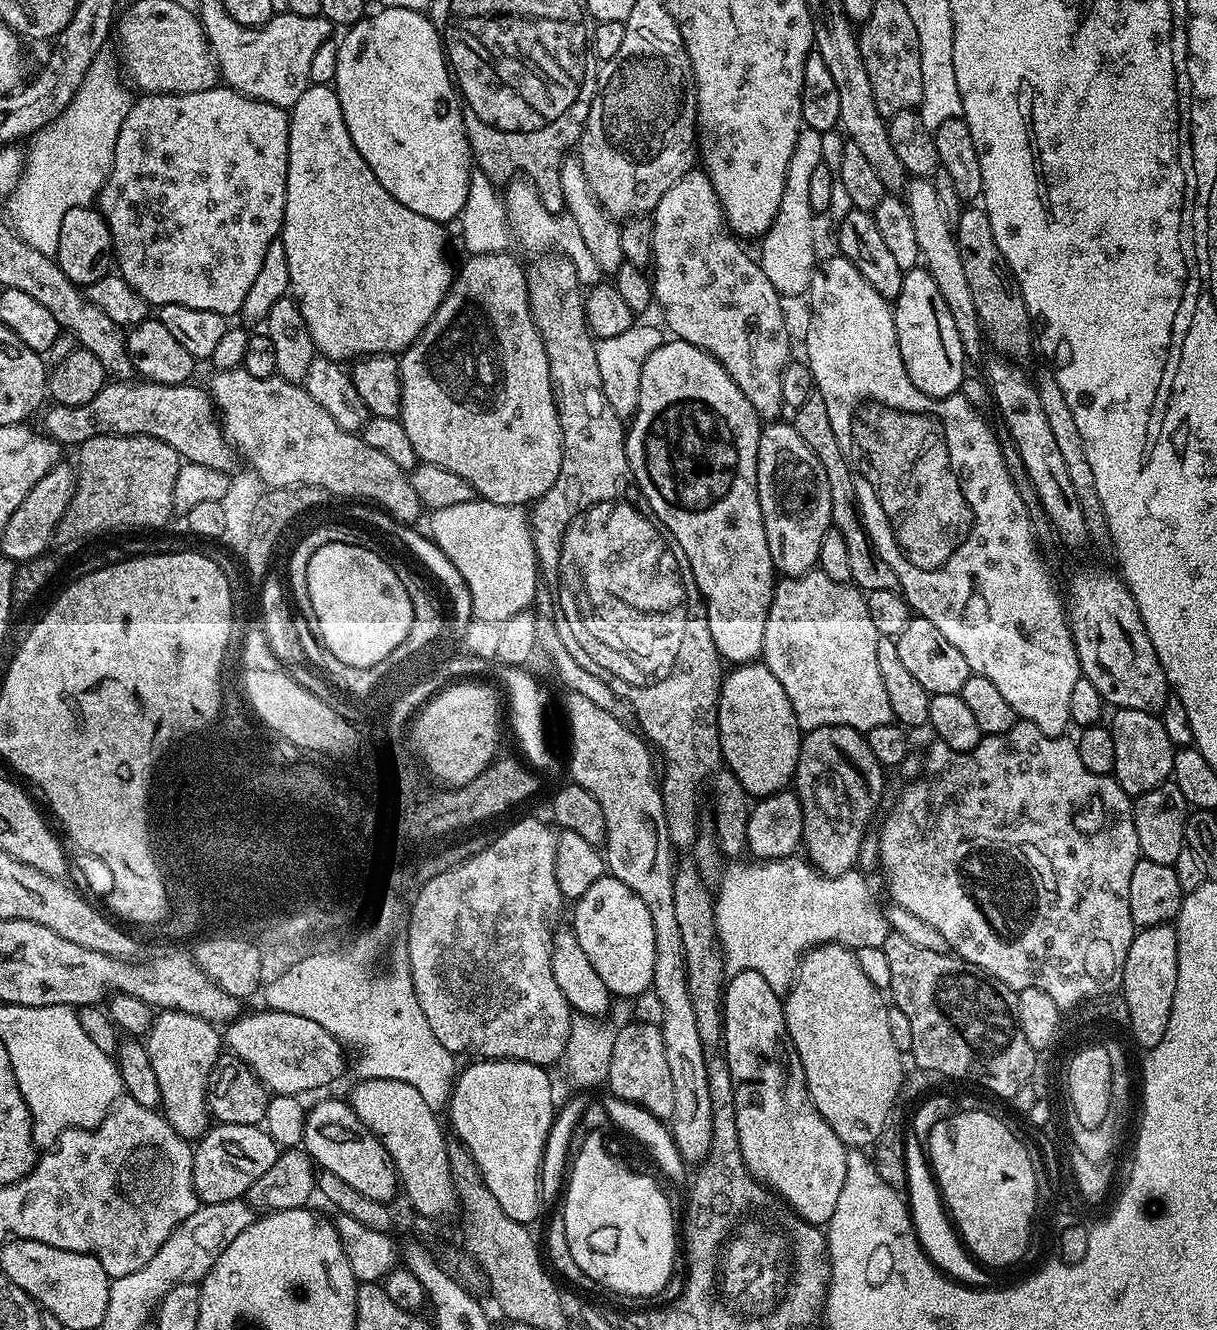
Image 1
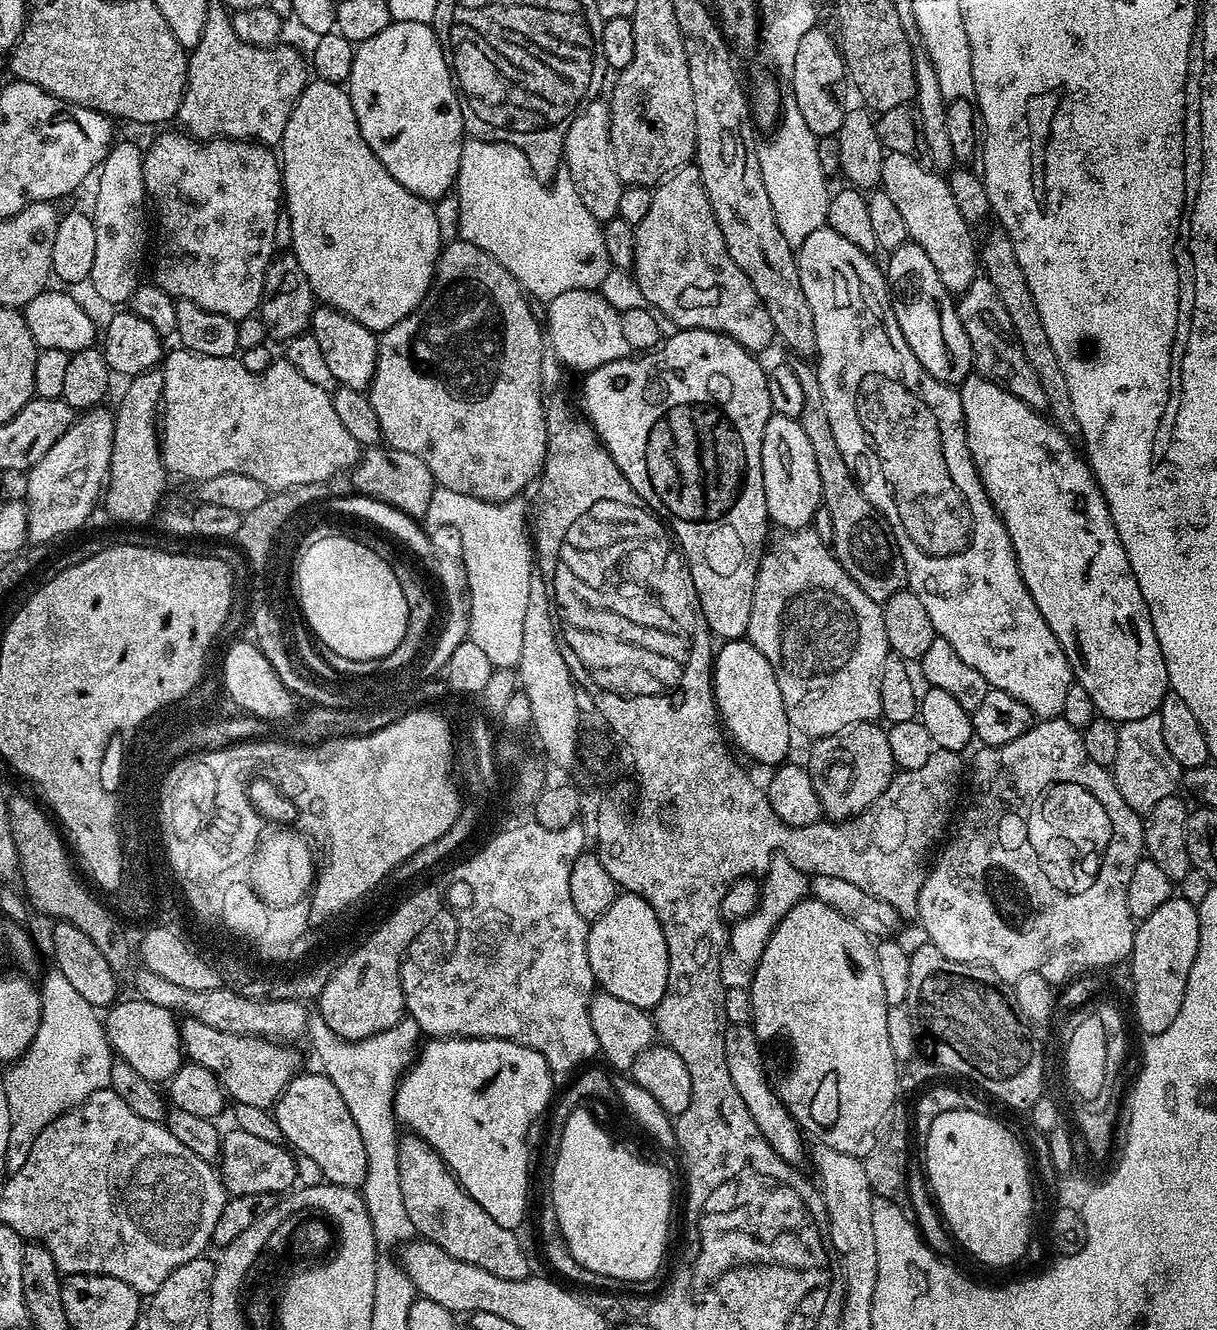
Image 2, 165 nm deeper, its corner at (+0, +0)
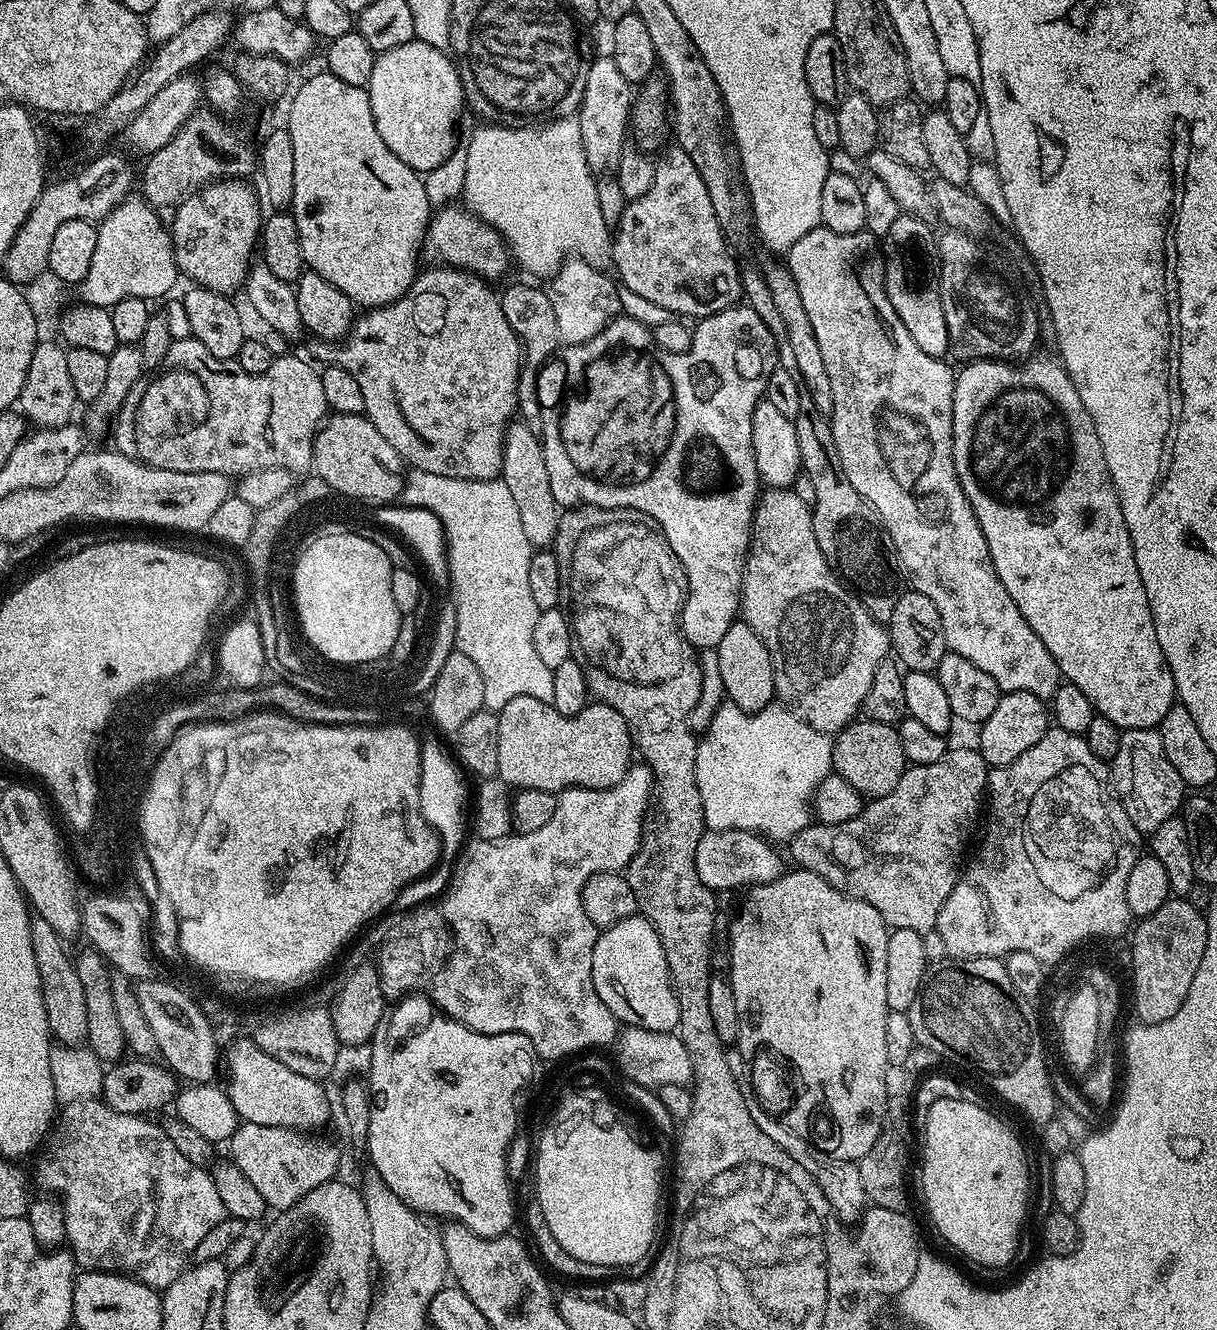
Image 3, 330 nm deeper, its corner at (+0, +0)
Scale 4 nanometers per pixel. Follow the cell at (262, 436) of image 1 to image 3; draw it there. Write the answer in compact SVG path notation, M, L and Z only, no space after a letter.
M173 340L166 358L155 369L156 377L143 385L140 405L121 422L115 451L162 470L214 471L229 478L275 468L307 473L312 468L312 441L330 409L317 365L301 356L277 356L266 374L246 374L237 360L214 358L202 342Z

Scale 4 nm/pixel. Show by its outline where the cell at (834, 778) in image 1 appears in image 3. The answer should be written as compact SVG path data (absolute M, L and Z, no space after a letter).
M867 718L857 719L835 737L832 745L832 767L835 775L845 779L864 798L890 794L890 790L898 786L898 778L902 778L906 767L902 742L896 728Z

